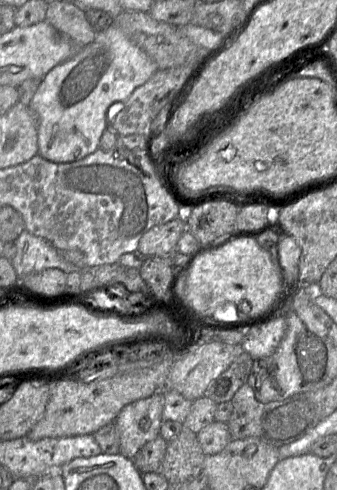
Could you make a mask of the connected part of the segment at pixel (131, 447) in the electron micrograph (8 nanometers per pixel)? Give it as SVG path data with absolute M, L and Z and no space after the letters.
M157 391L121 409L113 422L119 437L119 454L133 459L144 444L159 435L163 407L163 392Z

